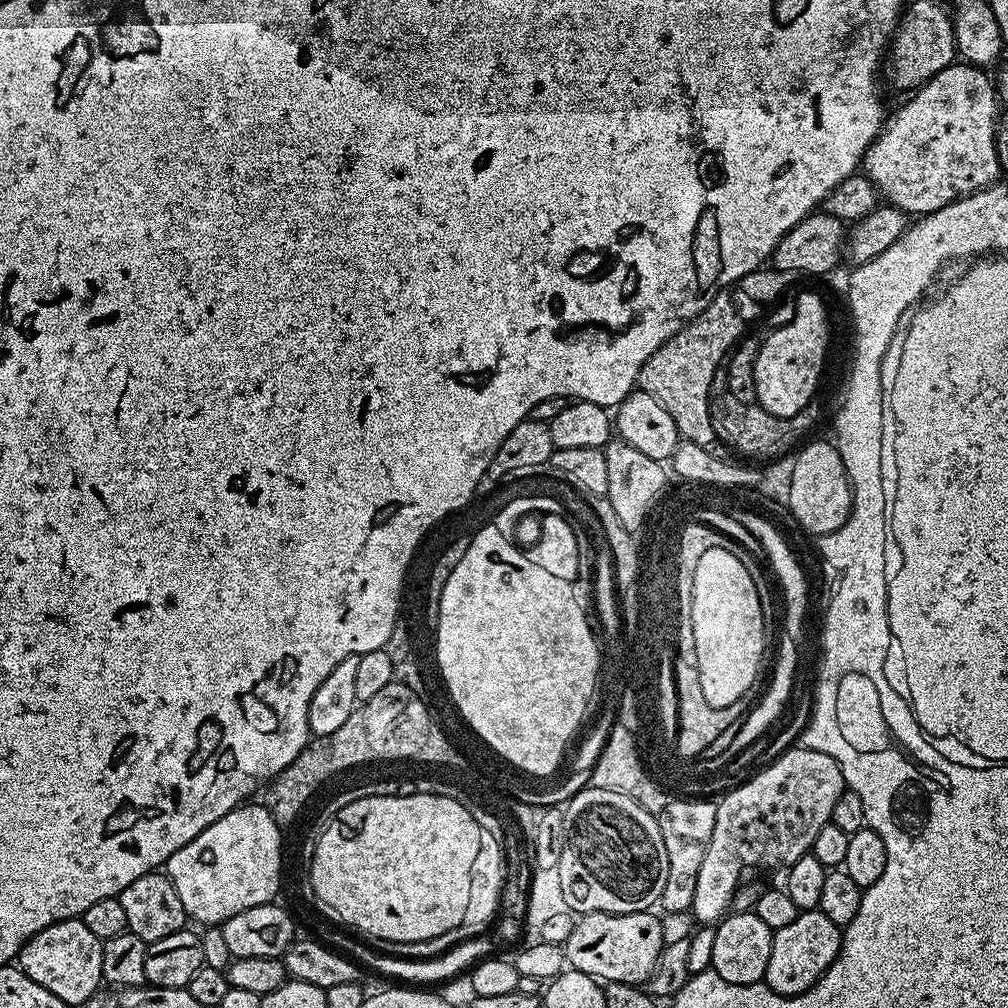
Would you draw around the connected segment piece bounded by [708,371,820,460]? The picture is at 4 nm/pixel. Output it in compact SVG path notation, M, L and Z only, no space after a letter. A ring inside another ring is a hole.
M723 371L716 372L712 379L712 392L708 396L710 426L714 426L714 434L721 445L724 443L726 447L733 448L734 451L741 452L744 456L748 456L752 452L752 456L756 460L772 460L775 458L776 452L780 456L786 455L788 451L791 453L809 435L807 432L820 420L819 403L816 402L806 405L803 410L790 418L781 416L770 418L770 413L757 403L741 402L738 398L734 398L734 394L722 396L722 392L726 389L728 389L727 375ZM756 420L760 420L758 426L752 424Z

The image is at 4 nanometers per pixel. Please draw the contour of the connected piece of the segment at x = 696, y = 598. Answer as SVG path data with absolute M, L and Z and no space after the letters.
M706 549L698 559L693 576L692 620L702 698L715 708L741 703L760 672L766 625L754 578L730 550Z

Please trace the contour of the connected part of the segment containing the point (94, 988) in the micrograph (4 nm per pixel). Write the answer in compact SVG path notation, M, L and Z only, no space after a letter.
M83 919L59 920L30 937L20 949L18 967L38 986L46 986L50 994L58 994L70 1006L83 1006L102 987L103 943L86 930Z

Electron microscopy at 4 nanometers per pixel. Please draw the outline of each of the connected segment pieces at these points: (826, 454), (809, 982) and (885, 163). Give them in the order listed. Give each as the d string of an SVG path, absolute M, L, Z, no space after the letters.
M811 440L795 453L796 461L788 476L786 506L809 537L819 538L838 530L848 521L852 509L852 483L848 481L846 466L835 443Z
M801 911L794 918L794 922L790 922L790 926L782 926L773 931L770 962L766 962L763 983L779 996L797 996L812 988L840 952L841 935L841 925L830 922L824 912Z
M957 62L934 74L928 83L921 84L896 113L889 115L876 141L866 150L862 161L863 175L876 187L893 208L909 214L927 214L942 210L950 202L988 188L1001 179L1002 173L996 149L996 125L1002 105L993 77L975 64Z

